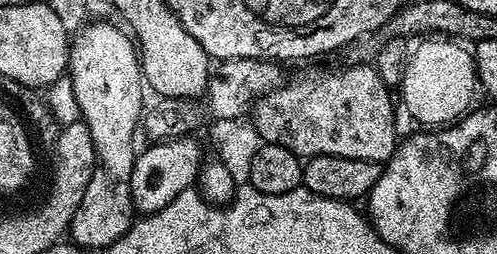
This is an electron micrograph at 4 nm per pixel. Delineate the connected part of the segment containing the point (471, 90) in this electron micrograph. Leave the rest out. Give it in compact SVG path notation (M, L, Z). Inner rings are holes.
M429 35L411 48L404 79L398 86L398 95L404 98L405 111L421 126L439 129L452 125L473 110L476 91L481 90L476 75L476 52L465 40L454 35Z

